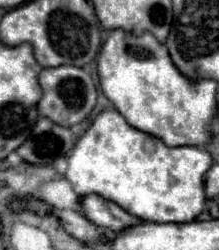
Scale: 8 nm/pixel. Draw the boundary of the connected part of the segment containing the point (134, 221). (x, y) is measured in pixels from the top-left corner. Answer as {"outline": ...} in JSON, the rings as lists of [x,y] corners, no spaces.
{"outline":[[[89,195],[81,201],[83,205],[83,215],[93,221],[97,227],[101,229],[111,229],[113,233],[119,233],[123,229],[129,229],[133,225],[141,225],[143,221],[139,217],[129,215],[127,211],[123,211],[117,203],[107,201],[99,195]]]}

